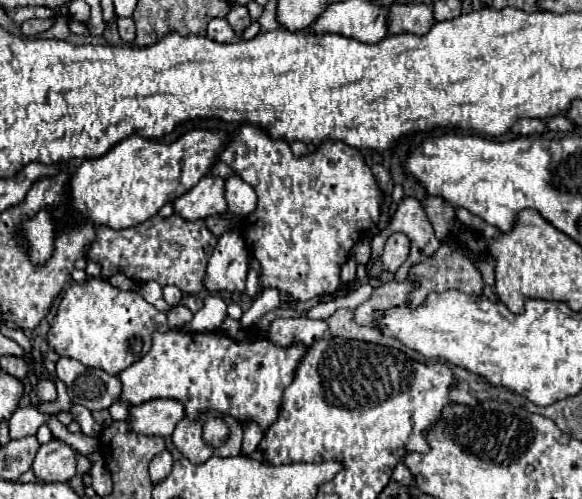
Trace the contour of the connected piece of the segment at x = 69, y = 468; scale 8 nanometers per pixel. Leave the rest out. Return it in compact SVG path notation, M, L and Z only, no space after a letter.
M49 441L41 445L33 461L33 473L45 483L67 483L75 477L77 455L75 449L63 441Z

